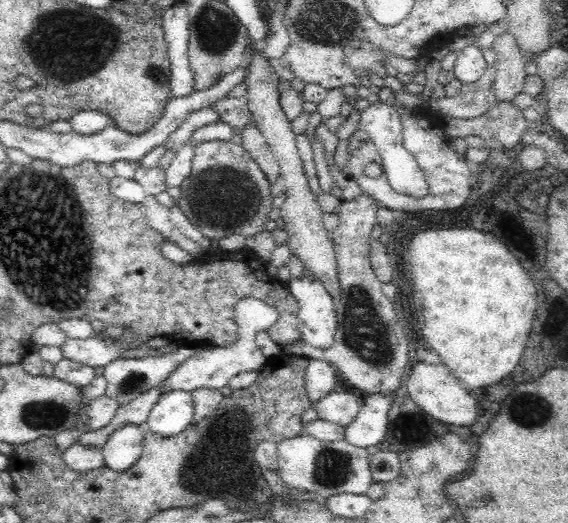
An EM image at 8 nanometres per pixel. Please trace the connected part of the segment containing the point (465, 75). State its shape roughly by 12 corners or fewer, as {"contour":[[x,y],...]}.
{"contour":[[482,48],[456,51],[453,73],[463,85],[476,82],[488,65]]}

